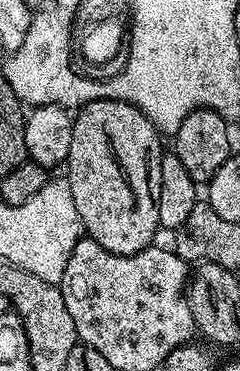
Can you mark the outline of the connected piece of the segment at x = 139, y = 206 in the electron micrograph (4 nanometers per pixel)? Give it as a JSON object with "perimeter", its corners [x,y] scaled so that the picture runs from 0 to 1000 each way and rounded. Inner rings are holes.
{"perimeter":[[[392,267],[383,278],[363,278],[325,291],[308,302],[296,345],[304,348],[304,380],[288,380],[288,423],[271,442],[271,458],[279,458],[271,488],[304,520],[304,553],[321,553],[342,620],[388,650],[404,650],[404,660],[454,671],[454,682],[563,687],[575,677],[600,677],[613,666],[633,663],[642,644],[629,642],[642,639],[646,623],[667,620],[654,542],[663,539],[663,491],[671,488],[671,423],[688,415],[688,396],[663,388],[663,372],[671,372],[663,345],[629,332],[621,315],[604,315],[604,305],[588,305],[588,294],[571,294],[558,278],[525,278],[500,267]]]}

